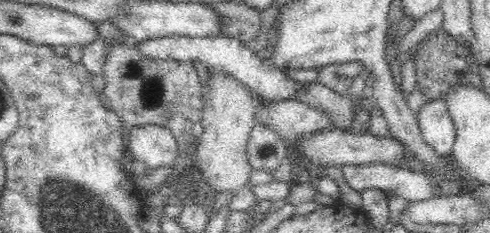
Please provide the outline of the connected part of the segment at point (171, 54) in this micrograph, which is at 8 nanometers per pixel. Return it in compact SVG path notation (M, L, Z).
M168 36L158 39L147 39L135 42L140 48L145 59L156 59L157 61L180 61L186 63L202 62L208 69L222 71L228 76L234 77L243 83L254 97L261 103L281 102L296 100L297 93L305 86L297 81L290 80L282 69L269 65L262 60L260 55L255 55L247 45L244 45L235 37L218 36L189 38L186 36Z

